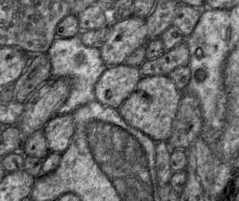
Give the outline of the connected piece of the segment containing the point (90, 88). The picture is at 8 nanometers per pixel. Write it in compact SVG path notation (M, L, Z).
M79 35L70 38L55 37L47 55L51 63L51 77L66 78L71 83L70 94L56 115L72 113L77 108L96 100L96 82L107 68L101 58L100 49L85 46Z

